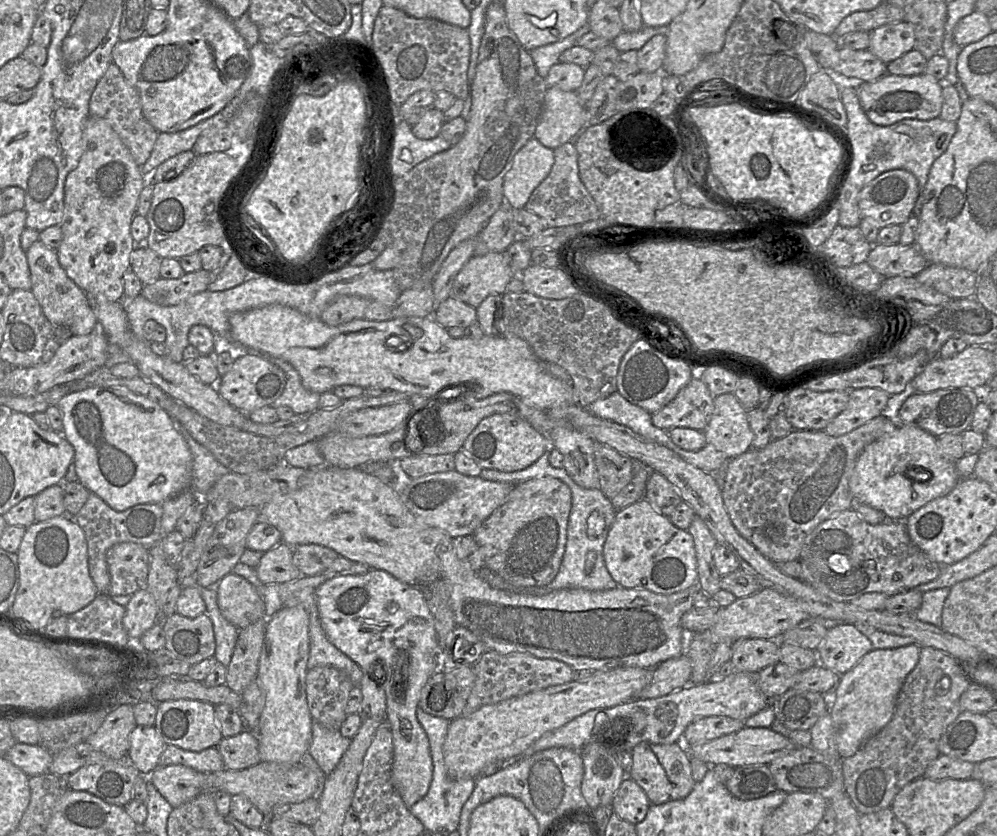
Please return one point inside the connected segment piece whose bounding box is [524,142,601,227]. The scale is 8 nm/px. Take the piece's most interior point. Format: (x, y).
(561, 199)

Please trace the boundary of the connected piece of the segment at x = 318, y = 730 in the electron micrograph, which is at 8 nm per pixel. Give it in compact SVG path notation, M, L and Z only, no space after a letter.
M313 720L309 753L328 776L348 750L352 739L344 737L340 730L329 729Z

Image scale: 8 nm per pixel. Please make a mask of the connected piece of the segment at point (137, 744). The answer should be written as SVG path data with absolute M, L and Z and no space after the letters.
M137 725L130 733L127 761L132 763L141 775L148 777L159 767L165 746L154 726Z

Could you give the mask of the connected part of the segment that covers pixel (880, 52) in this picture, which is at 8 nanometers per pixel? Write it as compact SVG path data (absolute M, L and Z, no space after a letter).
M909 22L886 24L869 33L868 50L886 64L914 49L914 27Z

